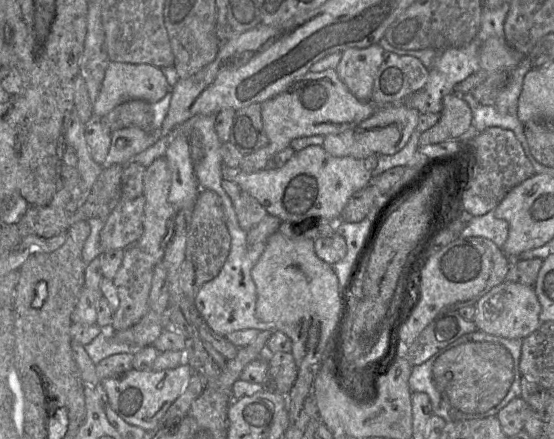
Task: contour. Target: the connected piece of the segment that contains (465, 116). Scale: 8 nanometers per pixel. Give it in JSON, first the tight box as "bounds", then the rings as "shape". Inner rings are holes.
{"bounds":[420,94,472,146],"shape":[[[448,94],[442,103],[438,122],[420,135],[420,146],[450,140],[470,140],[472,113],[462,95]]]}

